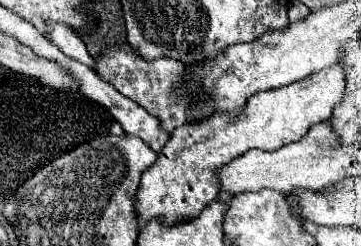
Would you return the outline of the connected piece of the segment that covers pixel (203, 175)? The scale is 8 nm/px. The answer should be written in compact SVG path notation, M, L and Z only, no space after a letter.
M335 63L291 85L249 97L247 109L243 109L239 117L223 117L223 113L217 113L199 125L183 125L183 129L175 129L155 165L141 177L137 193L137 213L141 225L157 215L163 215L169 225L197 217L205 205L217 199L219 185L215 185L215 177L211 177L211 169L215 169L215 165L225 165L231 157L239 157L249 149L275 151L299 141L309 127L333 115L333 109L343 95L345 69L341 63Z

